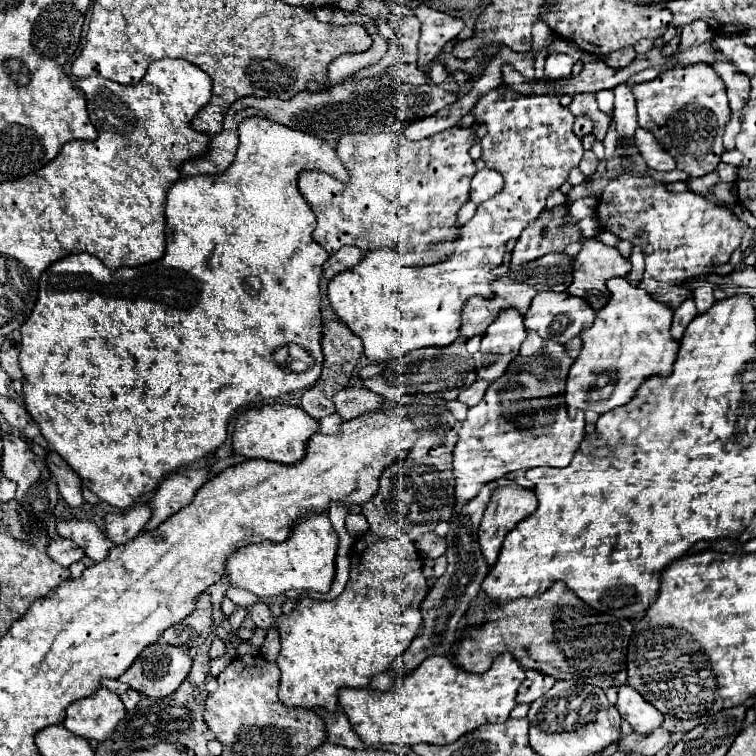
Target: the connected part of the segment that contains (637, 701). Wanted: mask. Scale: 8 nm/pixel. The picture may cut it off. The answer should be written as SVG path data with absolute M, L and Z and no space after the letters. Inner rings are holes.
M627 684L619 686L619 698L617 698L615 708L619 710L621 718L627 720L637 734L653 732L655 728L661 726L661 722L665 718L655 706L651 706L647 700L643 700L643 696L635 688L631 688Z

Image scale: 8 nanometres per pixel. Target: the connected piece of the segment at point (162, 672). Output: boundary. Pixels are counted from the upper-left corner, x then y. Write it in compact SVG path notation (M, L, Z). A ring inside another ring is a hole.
M155 642L155 644L149 644L141 652L141 656L137 656L137 660L131 664L131 668L123 676L119 676L119 680L129 684L133 690L137 690L143 696L165 698L165 696L169 696L171 692L175 692L181 686L181 682L185 680L185 676L191 670L191 662L193 660L185 650L181 650L177 646Z

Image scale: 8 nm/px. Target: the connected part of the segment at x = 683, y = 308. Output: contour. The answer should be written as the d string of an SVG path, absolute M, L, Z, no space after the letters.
M687 298L685 302L679 304L679 308L675 310L673 314L673 326L671 326L671 336L675 340L681 340L687 324L697 316L697 308L695 308L695 302L693 298Z

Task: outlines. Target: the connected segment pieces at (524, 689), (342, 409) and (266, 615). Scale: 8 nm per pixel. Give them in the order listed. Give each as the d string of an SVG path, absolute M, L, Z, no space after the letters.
M527 670L527 678L517 692L517 702L531 704L539 696L543 696L549 688L553 688L553 684L555 684L555 678L551 678L547 674L539 674L535 670Z
M343 388L333 396L335 412L343 420L357 418L365 412L377 410L381 406L381 396L367 388Z
M265 602L253 604L249 608L249 616L255 622L255 626L263 628L263 630L267 630L267 628L271 628L275 624L275 618L273 618L273 614L271 614L271 610L269 610L269 606Z

